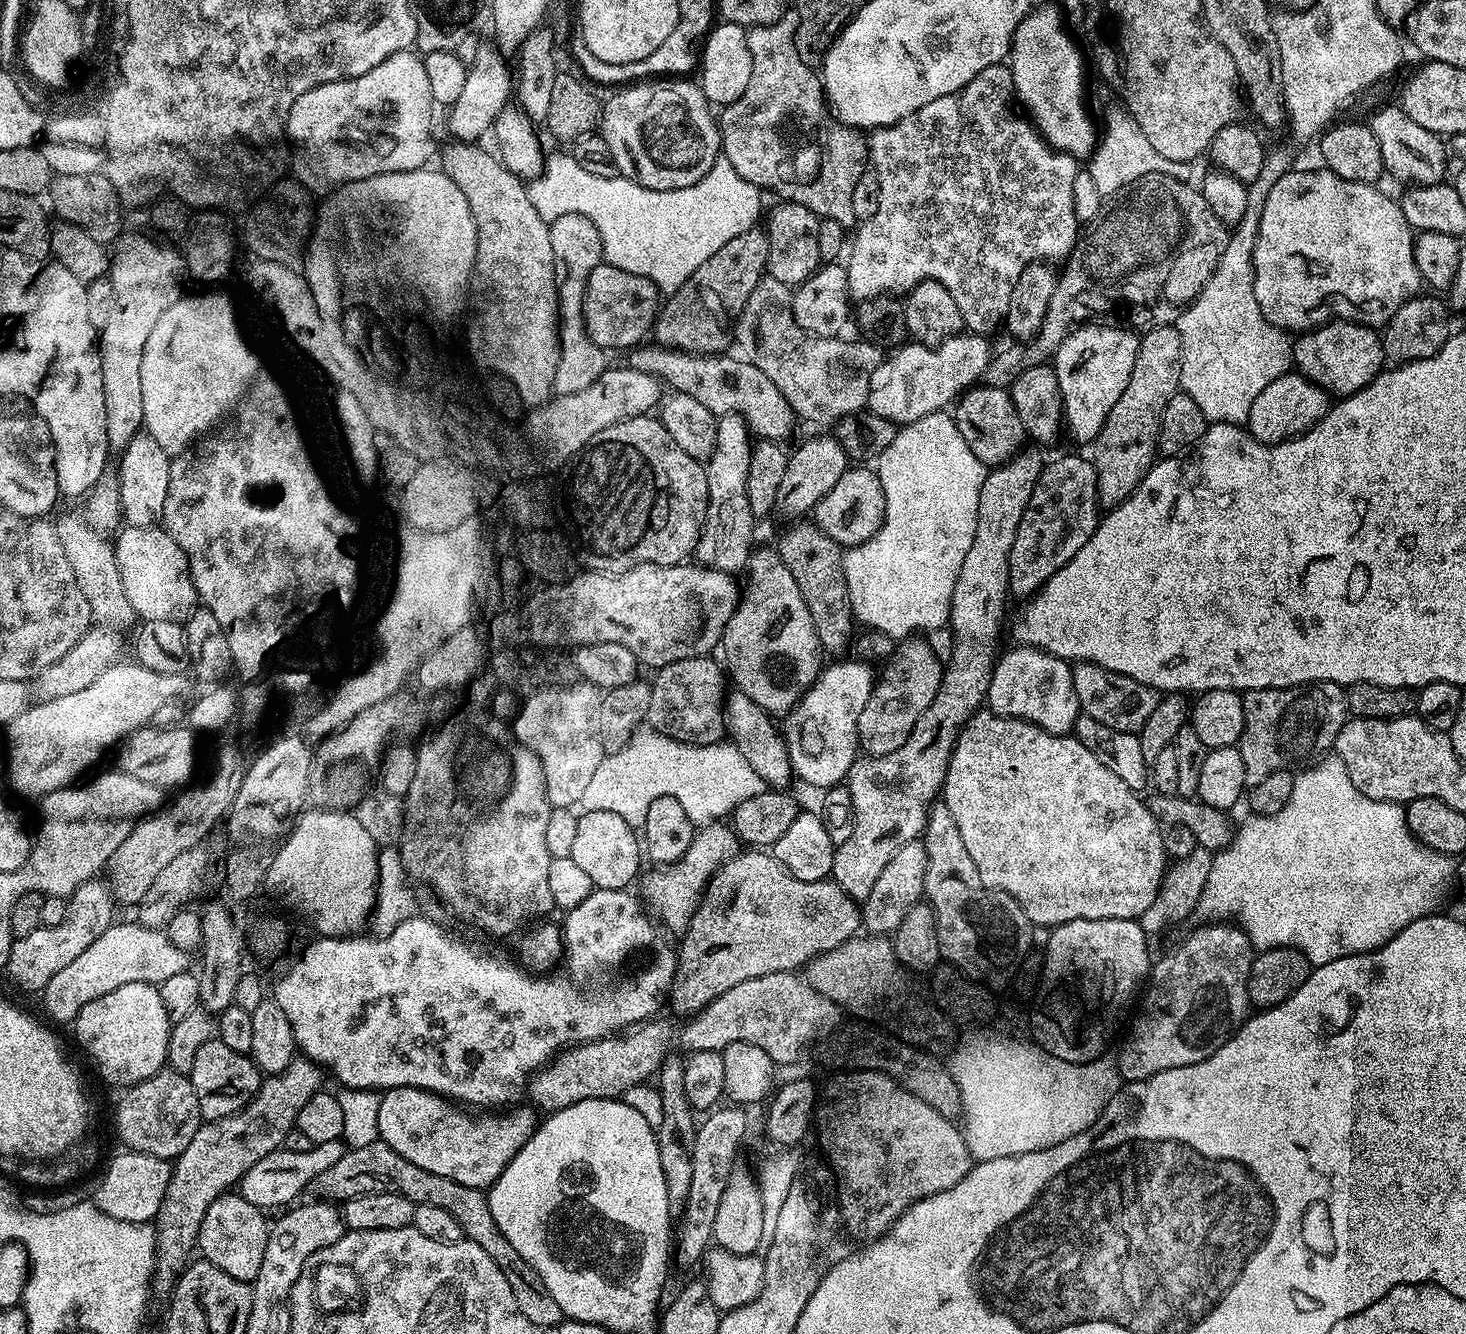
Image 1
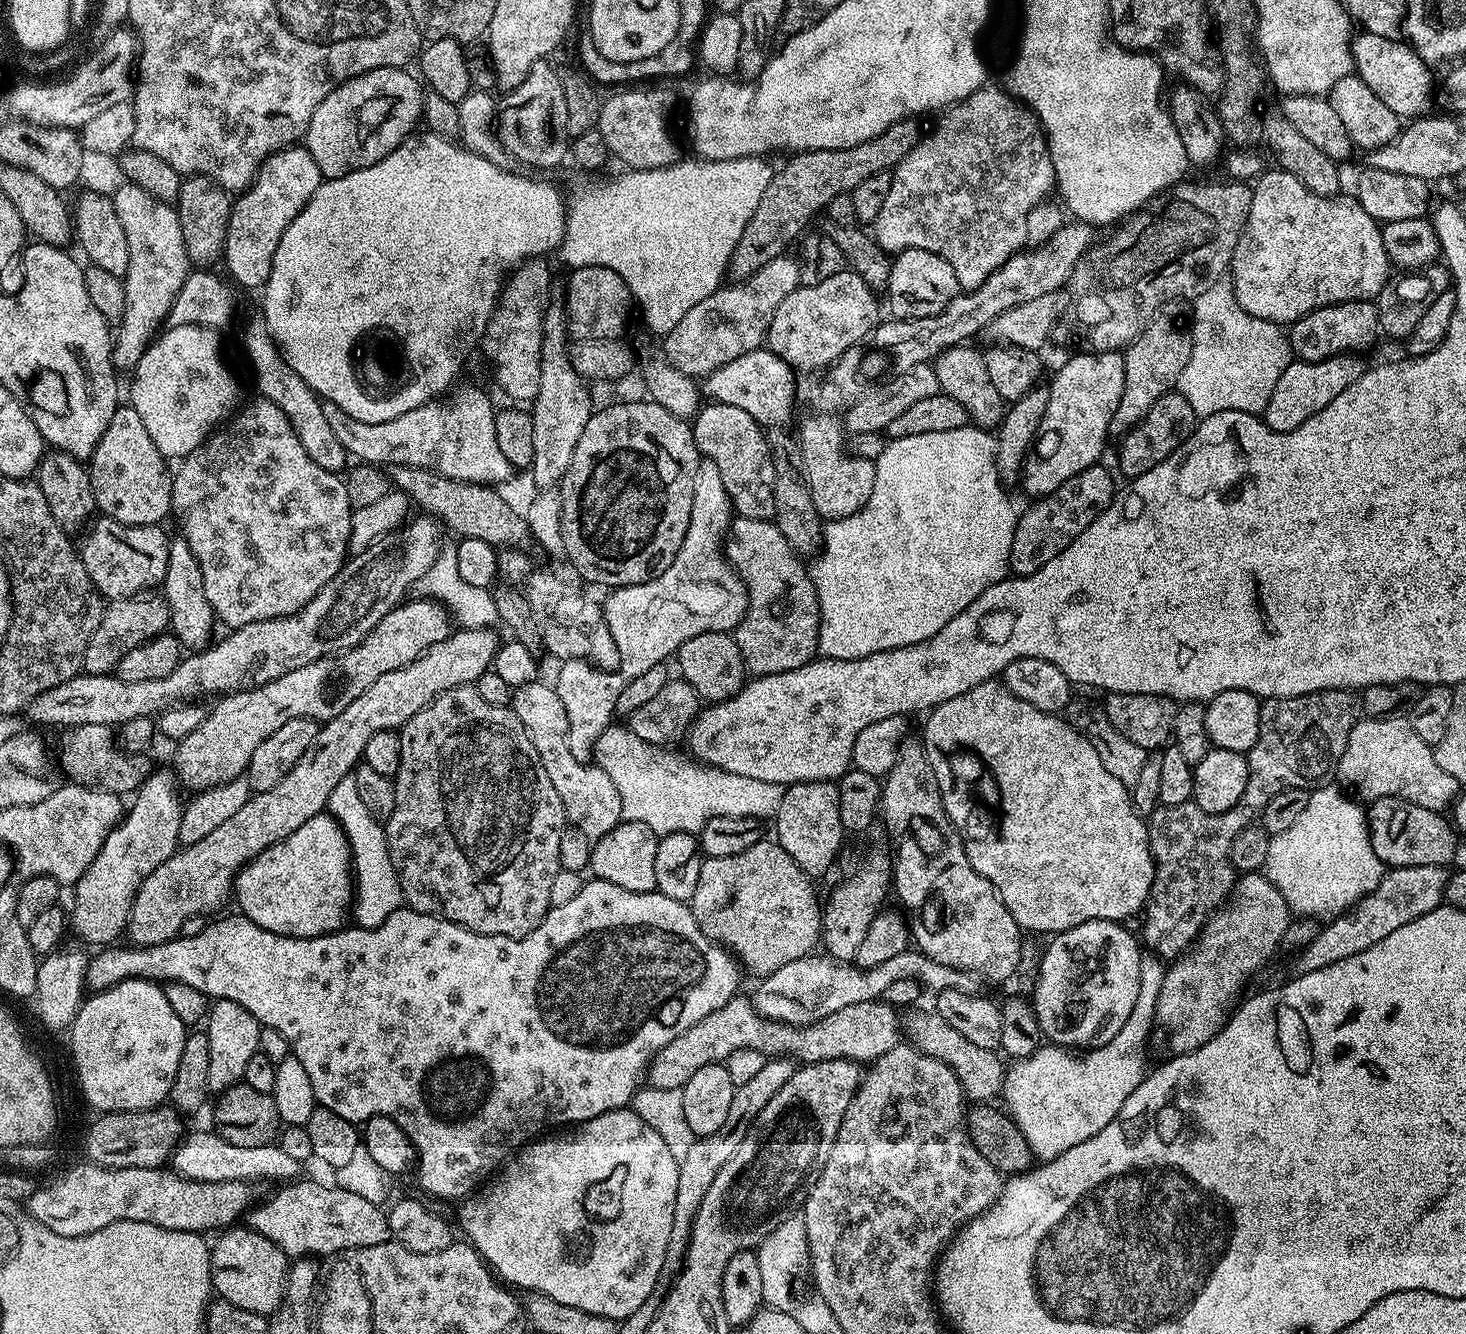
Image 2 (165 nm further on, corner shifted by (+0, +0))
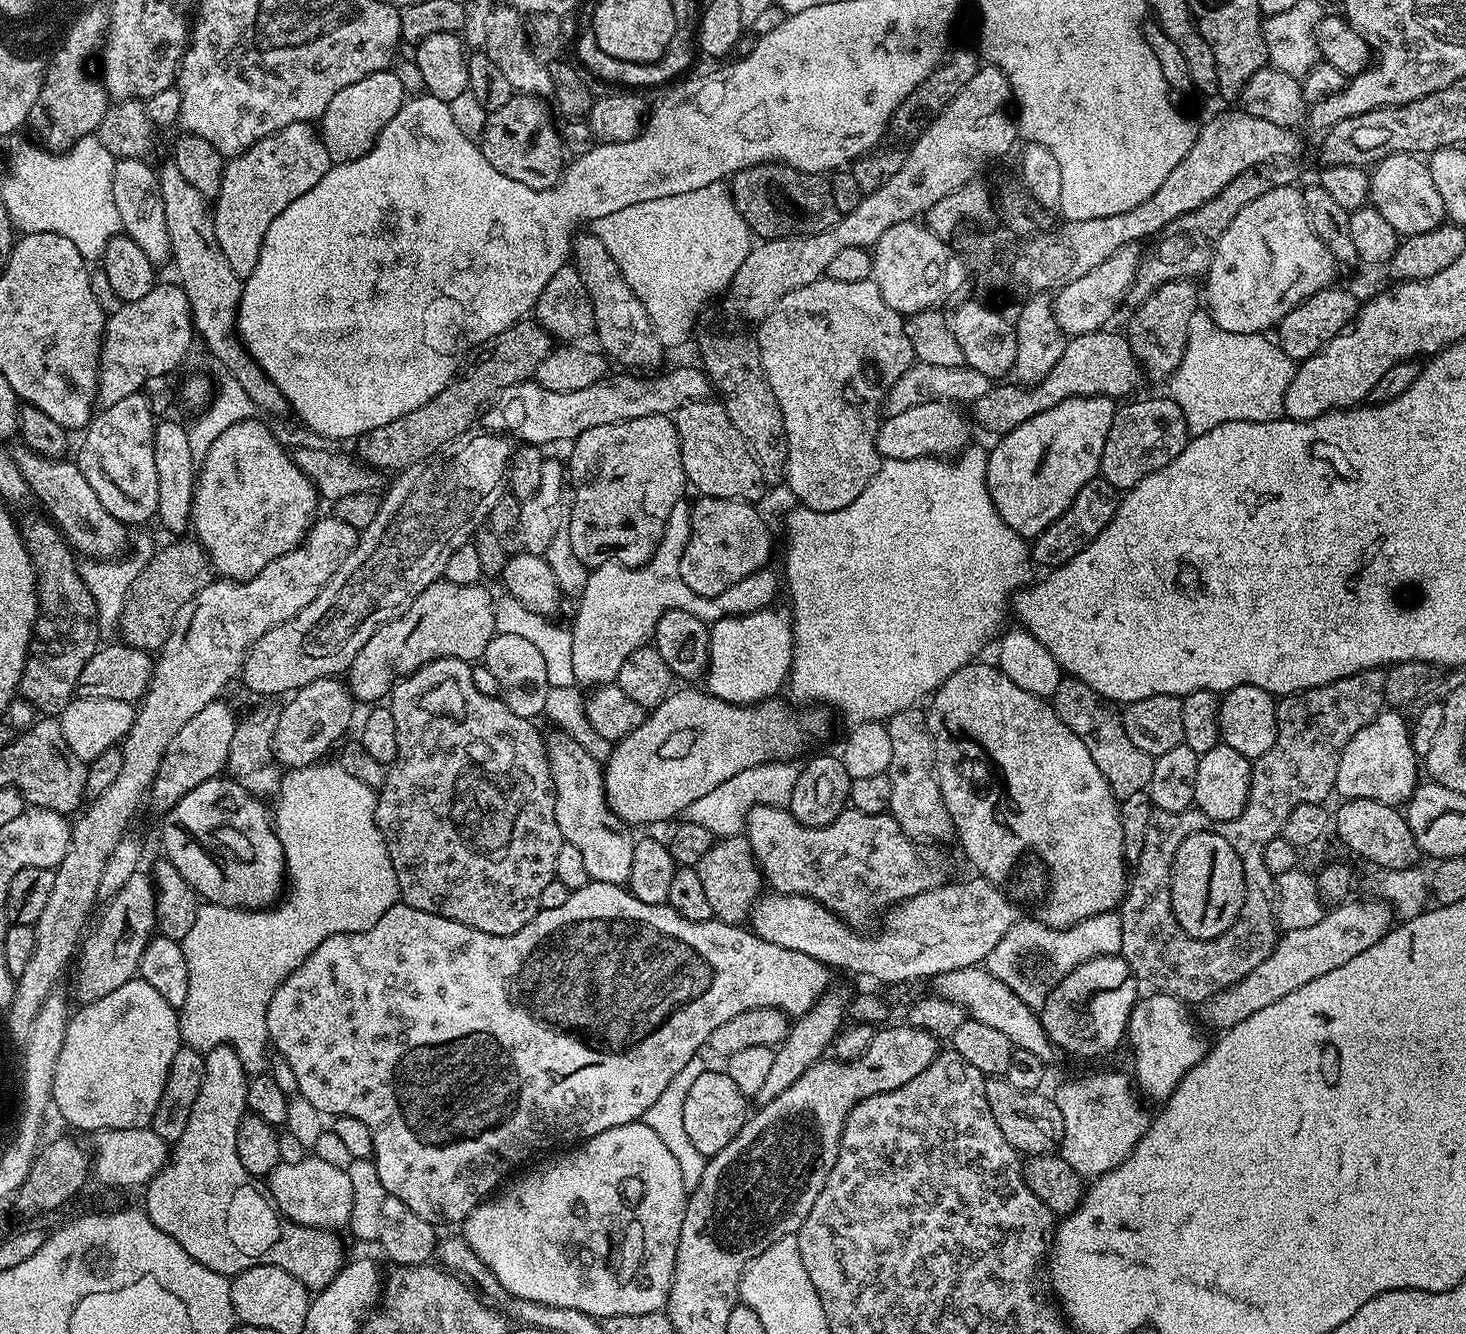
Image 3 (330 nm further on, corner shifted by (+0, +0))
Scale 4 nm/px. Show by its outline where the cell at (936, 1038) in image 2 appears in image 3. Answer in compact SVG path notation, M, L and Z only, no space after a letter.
M1006 1078L986 1079L986 1102L990 1102L990 1114L998 1122L998 1130L1006 1134L1006 1142L1015 1148L1017 1153L1027 1154L1028 1156L1046 1155L1055 1153L1064 1143L1064 1127L1062 1126L1062 1114L1060 1107L1056 1104L1051 1095L1043 1096L1043 1091L1023 1092L1014 1086Z

